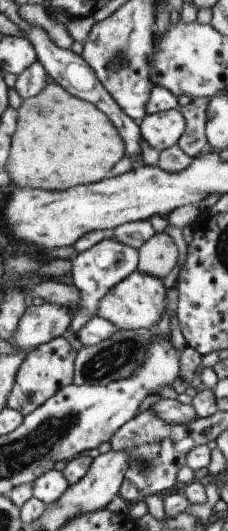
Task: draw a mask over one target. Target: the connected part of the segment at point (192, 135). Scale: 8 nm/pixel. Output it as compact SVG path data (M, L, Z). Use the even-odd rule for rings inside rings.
M196 98L179 108L186 117L186 134L178 142L178 145L183 148L186 153L189 153L193 158L199 156L210 146L210 140L206 133L208 123L208 106L210 98Z

